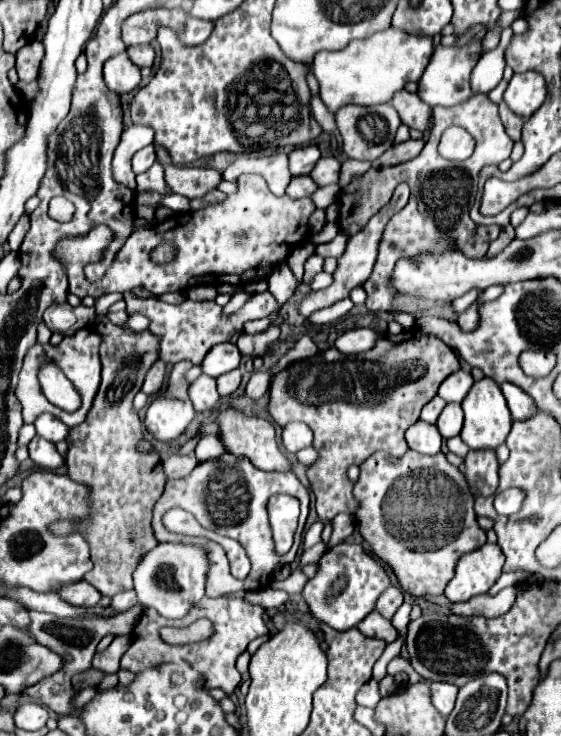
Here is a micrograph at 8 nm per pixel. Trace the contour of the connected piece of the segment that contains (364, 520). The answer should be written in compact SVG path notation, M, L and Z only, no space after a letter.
M408 450L396 460L386 452L372 454L360 466L356 498L360 500L356 524L362 538L392 566L402 590L412 596L442 594L454 576L456 560L486 542L486 532L476 522L468 482L442 452L424 456Z

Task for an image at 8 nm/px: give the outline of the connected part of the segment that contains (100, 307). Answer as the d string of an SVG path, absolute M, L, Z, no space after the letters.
M106 294L106 296L100 296L96 300L96 314L106 314L108 308L116 302L116 300L122 300L120 294Z

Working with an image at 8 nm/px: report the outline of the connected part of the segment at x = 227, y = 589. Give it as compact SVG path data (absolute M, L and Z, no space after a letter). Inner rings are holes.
M222 454L218 458L198 464L186 478L168 480L164 496L160 498L160 502L156 502L156 508L154 508L152 528L156 532L158 542L176 542L180 536L176 536L164 528L162 516L172 508L184 508L184 510L192 512L204 528L214 530L216 534L234 538L244 546L244 550L248 552L248 558L252 562L252 570L244 580L234 580L234 576L230 576L230 574L210 574L208 576L206 596L220 598L220 596L234 594L234 592L256 592L256 590L268 588L272 582L274 568L278 564L290 564L292 560L295 560L302 542L306 518L308 518L308 506L310 506L308 490L300 484L300 480L292 472L286 472L286 474L264 472L264 470L258 470L256 466L252 466L252 462L248 458ZM280 492L296 496L300 500L301 509L293 546L290 552L284 556L276 556L276 552L274 552L268 514L266 514L268 498L272 494L280 494Z

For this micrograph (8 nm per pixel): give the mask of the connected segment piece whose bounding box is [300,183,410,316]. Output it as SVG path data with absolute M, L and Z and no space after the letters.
M406 183L398 185L398 188L394 190L392 200L390 200L390 202L388 202L388 204L386 204L378 214L374 214L374 216L368 220L368 224L366 224L366 226L356 234L356 236L352 236L352 238L348 240L348 246L346 246L344 256L338 258L338 270L336 270L336 274L334 274L334 282L332 282L332 286L324 288L324 290L310 292L310 294L302 300L302 304L300 304L300 312L302 312L304 316L310 316L314 310L320 310L320 308L332 306L334 302L346 298L354 286L360 286L360 284L364 284L364 282L368 280L368 276L370 276L370 272L372 272L372 268L374 268L376 256L378 256L378 246L380 246L380 240L382 240L384 228L386 228L388 220L390 220L398 210L402 210L402 208L406 206L408 196L410 196L409 186Z

